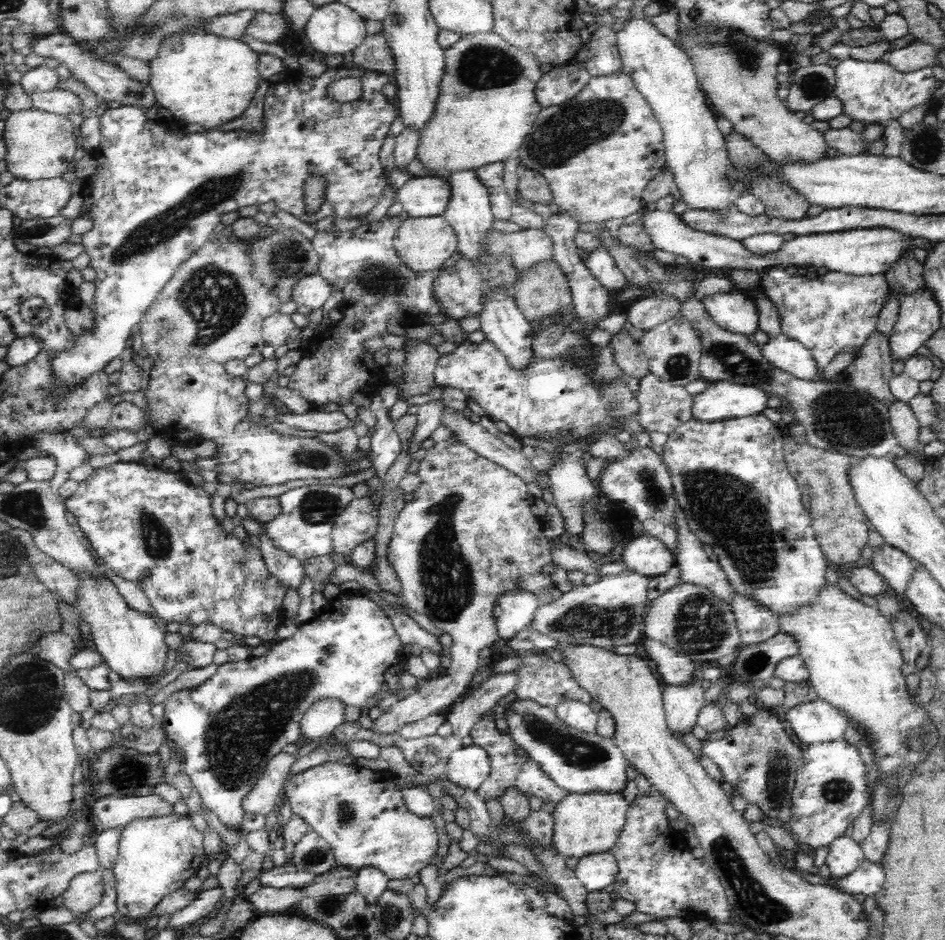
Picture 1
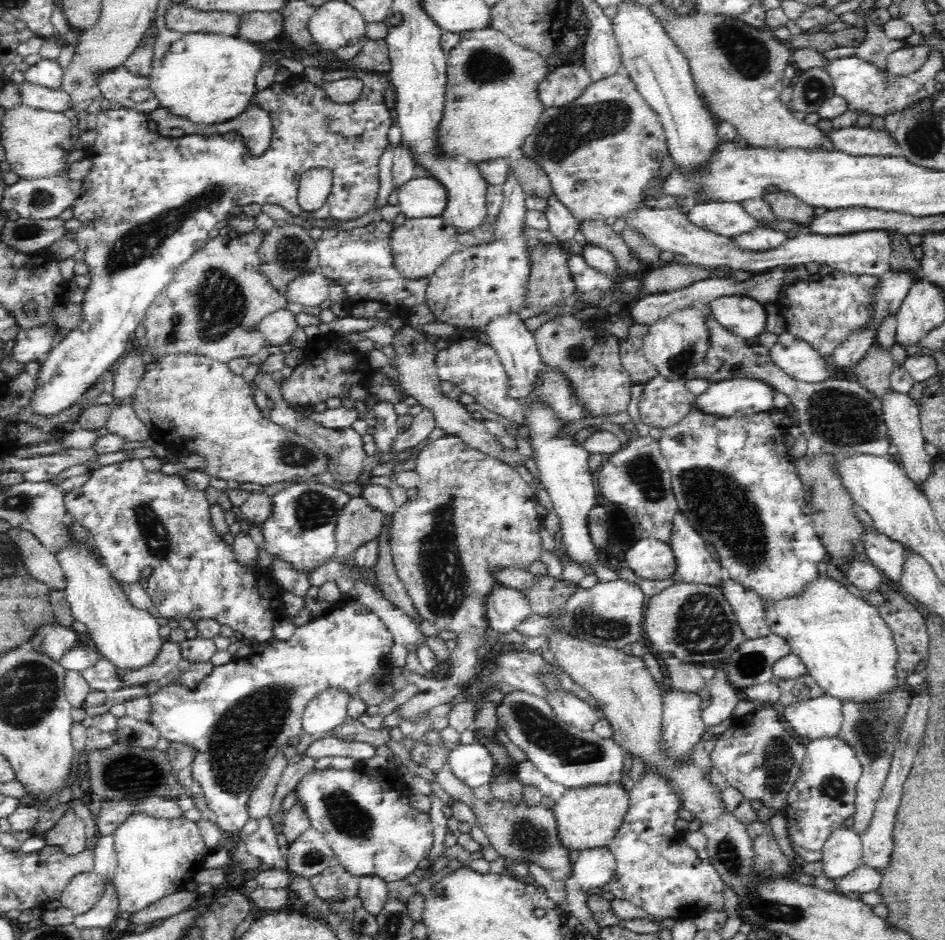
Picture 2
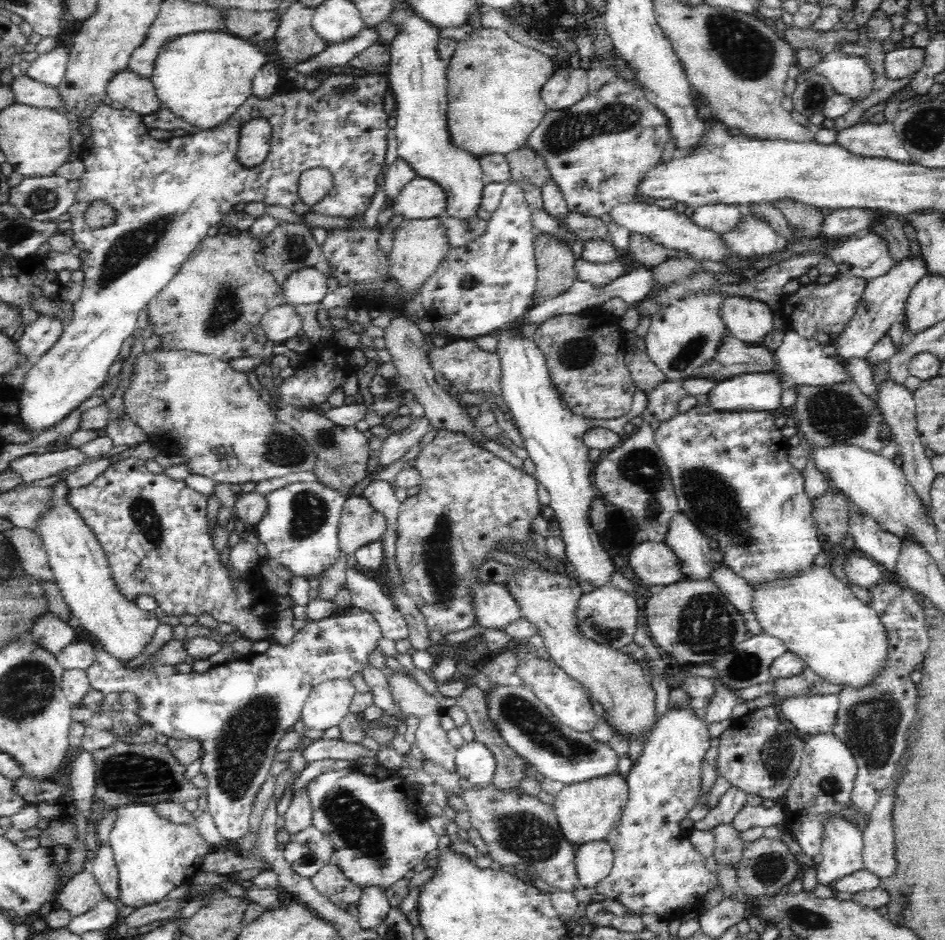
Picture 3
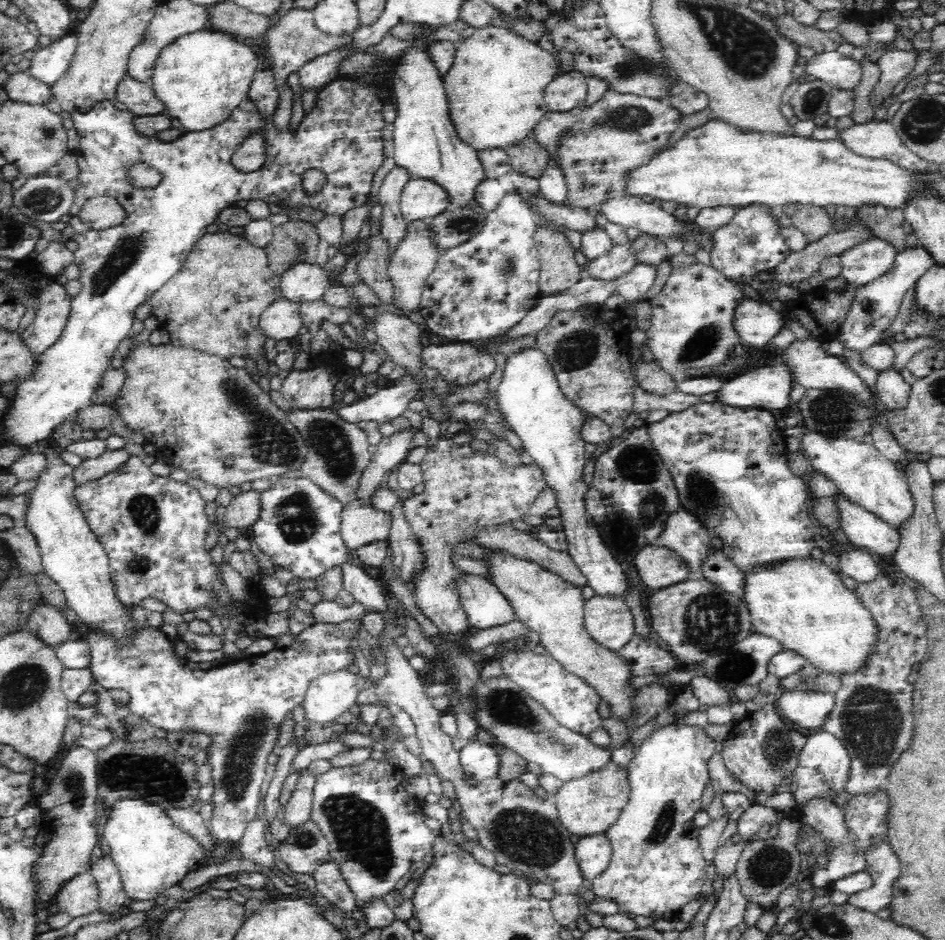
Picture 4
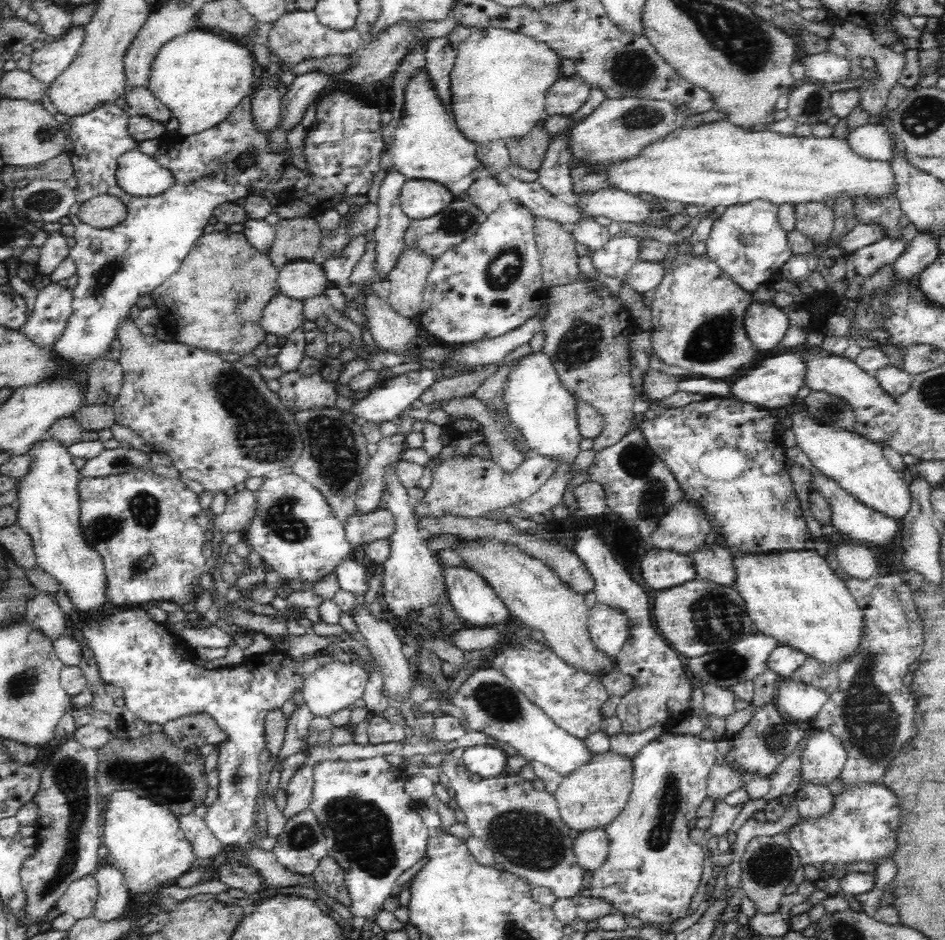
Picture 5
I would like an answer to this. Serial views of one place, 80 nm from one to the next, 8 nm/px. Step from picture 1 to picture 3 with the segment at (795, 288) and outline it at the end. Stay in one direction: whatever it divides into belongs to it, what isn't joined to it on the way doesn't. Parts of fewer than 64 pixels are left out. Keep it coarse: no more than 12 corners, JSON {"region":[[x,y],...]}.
{"region":[[837,273],[785,302],[791,330],[835,344],[868,280]]}

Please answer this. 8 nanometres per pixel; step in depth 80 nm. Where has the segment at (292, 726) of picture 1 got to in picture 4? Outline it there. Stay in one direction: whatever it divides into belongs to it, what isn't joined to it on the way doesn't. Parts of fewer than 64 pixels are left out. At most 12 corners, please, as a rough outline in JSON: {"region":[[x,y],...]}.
{"region":[[362,620],[190,670],[140,626],[86,632],[91,673],[156,729],[198,730],[220,842],[257,816],[278,728]]}

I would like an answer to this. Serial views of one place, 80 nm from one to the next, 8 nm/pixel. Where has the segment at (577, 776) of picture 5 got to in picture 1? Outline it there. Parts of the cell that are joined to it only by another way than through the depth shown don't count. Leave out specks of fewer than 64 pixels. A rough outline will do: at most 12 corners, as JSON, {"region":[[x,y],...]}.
{"region":[[622,791],[568,793],[556,803],[564,857],[610,851],[625,823]]}

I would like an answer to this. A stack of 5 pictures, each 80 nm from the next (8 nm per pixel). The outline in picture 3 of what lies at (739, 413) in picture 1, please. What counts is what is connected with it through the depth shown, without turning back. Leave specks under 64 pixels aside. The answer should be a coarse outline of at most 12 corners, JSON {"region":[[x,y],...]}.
{"region":[[772,371],[718,381],[703,400],[724,411],[776,410]]}

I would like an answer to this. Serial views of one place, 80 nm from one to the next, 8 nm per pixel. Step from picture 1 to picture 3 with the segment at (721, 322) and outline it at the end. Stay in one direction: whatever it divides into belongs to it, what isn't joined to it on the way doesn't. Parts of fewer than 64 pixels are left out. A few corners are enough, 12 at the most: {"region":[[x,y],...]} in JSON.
{"region":[[752,297],[726,298],[730,335],[758,345],[774,330],[773,308]]}

